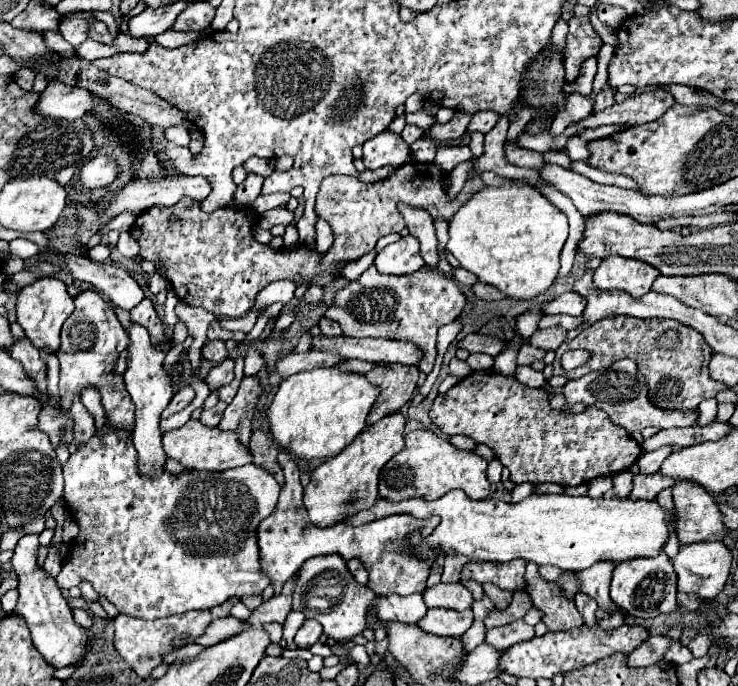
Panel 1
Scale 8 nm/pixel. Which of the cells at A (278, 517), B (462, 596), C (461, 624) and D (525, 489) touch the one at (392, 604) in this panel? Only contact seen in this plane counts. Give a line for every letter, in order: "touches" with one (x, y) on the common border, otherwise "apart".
A: touches (399, 594)
B: touches (424, 601)
C: touches (422, 617)
D: apart

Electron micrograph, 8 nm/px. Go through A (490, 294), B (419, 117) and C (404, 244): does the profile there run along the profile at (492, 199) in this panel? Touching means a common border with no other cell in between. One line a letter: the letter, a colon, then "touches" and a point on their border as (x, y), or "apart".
A: touches (492, 286)
B: apart
C: apart

